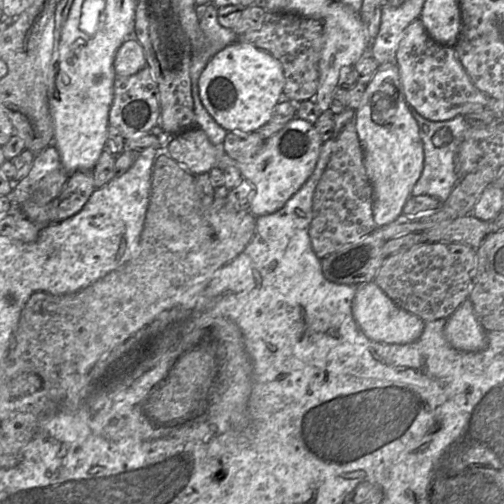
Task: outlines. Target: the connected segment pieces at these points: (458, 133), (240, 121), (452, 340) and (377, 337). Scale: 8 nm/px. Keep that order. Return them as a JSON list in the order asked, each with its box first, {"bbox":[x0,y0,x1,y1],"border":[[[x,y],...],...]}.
[{"bbox":[410,109,470,204],"border":[[[410,109],[410,111],[418,123],[424,150],[423,170],[412,189],[411,195],[429,195],[444,204],[459,180],[456,173],[456,157],[470,127],[463,115],[457,115],[445,121],[430,121],[414,109]]]},{"bbox":[199,41,284,132],"border":[[[236,41],[210,59],[199,79],[199,95],[209,114],[228,132],[256,132],[271,119],[284,86],[283,68],[274,56]]]},{"bbox":[444,299,488,352],"border":[[[470,299],[446,319],[444,335],[452,347],[464,352],[481,351],[488,345],[487,331],[477,319]]]},{"bbox":[352,282,425,344],"border":[[[374,282],[357,285],[352,301],[354,320],[361,332],[370,340],[388,344],[415,342],[423,333],[425,321],[404,310],[392,301]]]}]

